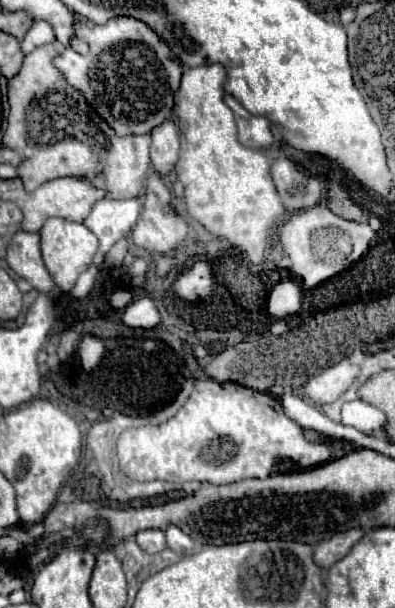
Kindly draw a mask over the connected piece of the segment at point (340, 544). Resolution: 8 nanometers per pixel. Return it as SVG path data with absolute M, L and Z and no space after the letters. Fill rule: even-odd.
M349 528L347 532L339 532L337 536L331 536L329 540L323 540L315 548L315 562L323 570L329 570L337 560L345 558L353 544L357 544L365 536L365 530L361 528Z

